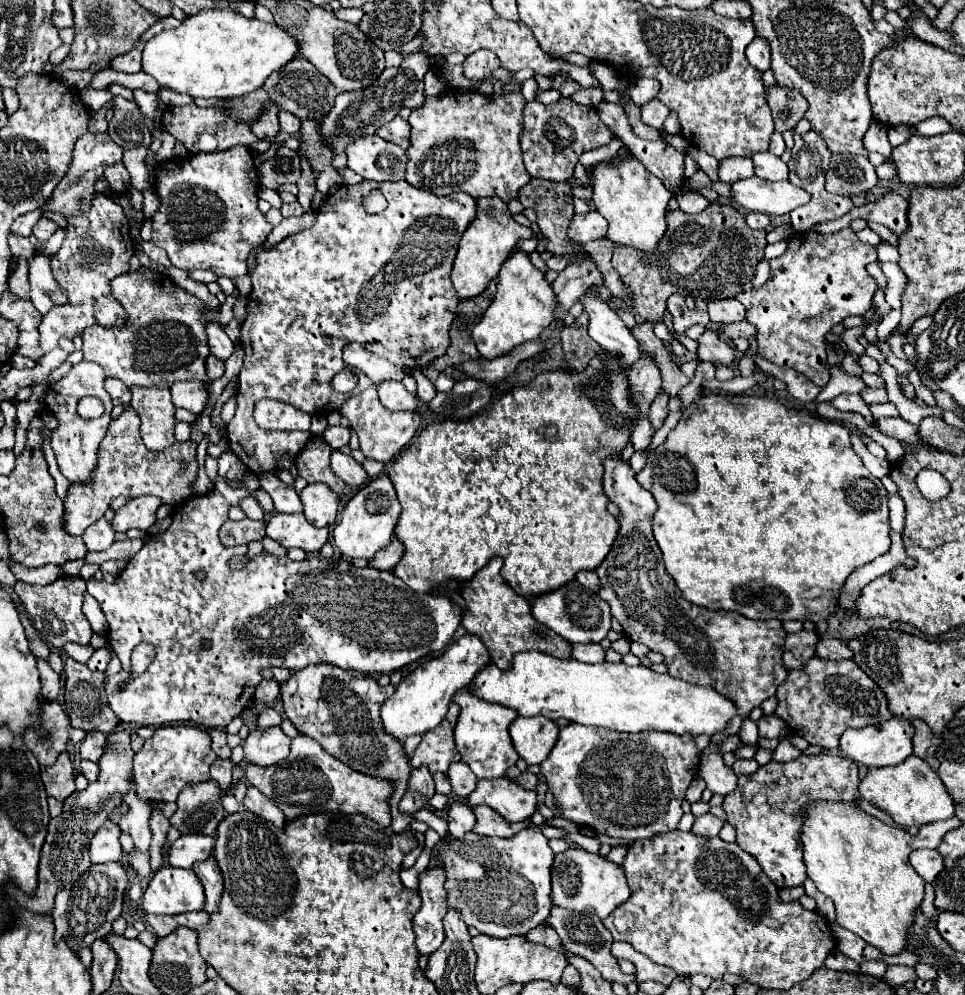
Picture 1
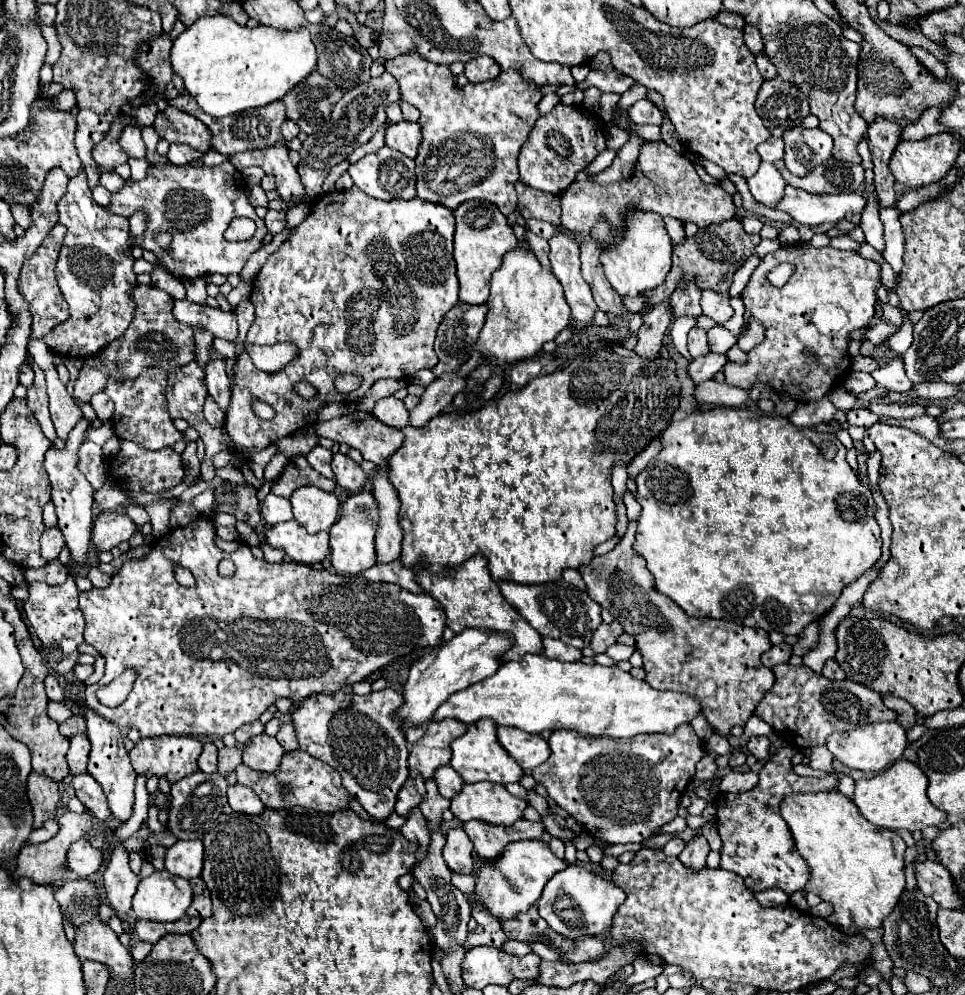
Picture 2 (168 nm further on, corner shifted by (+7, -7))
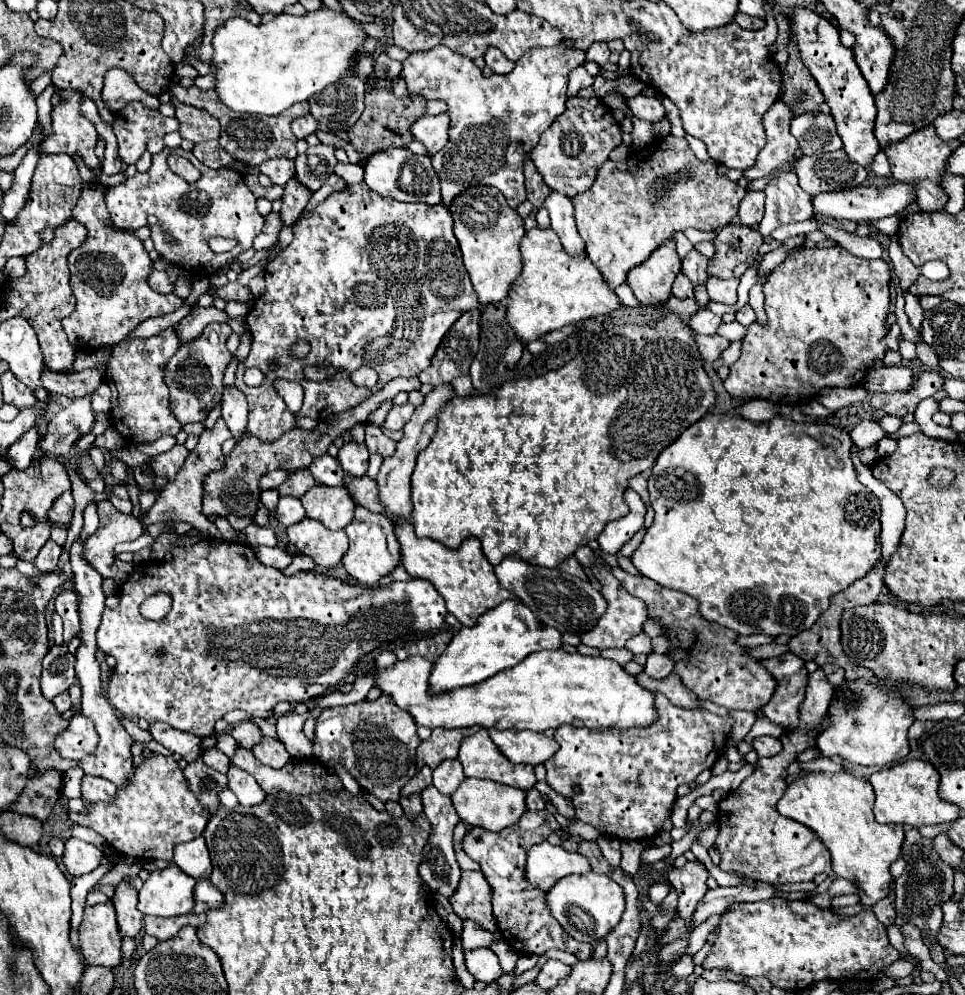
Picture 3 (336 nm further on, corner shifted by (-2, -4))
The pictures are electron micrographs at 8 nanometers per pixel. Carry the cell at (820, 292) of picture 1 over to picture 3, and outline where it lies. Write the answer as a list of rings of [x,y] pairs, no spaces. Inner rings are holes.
[[[795,247],[787,259],[767,277],[767,283],[763,285],[763,295],[765,295],[765,313],[769,317],[769,325],[767,327],[759,327],[757,323],[747,327],[747,337],[743,339],[743,347],[741,347],[741,357],[729,367],[731,373],[725,379],[725,389],[729,391],[729,395],[735,397],[755,397],[755,399],[767,399],[773,403],[805,403],[811,401],[819,395],[821,389],[825,387],[855,387],[861,383],[865,371],[869,369],[869,365],[875,359],[881,359],[883,353],[887,351],[887,345],[881,341],[887,335],[885,329],[885,319],[889,315],[889,283],[891,283],[891,269],[889,263],[883,259],[877,261],[867,261],[867,259],[859,259],[855,255],[851,255],[847,249],[843,247],[831,247],[831,249],[809,249],[809,247]]]

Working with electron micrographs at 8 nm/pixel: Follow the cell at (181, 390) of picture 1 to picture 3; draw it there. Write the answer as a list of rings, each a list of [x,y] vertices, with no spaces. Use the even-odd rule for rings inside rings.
[[[211,323],[205,327],[203,335],[197,337],[189,347],[179,347],[179,351],[169,359],[165,367],[165,379],[171,391],[171,407],[181,423],[197,423],[205,421],[209,411],[221,403],[221,387],[223,373],[231,363],[231,353],[225,347],[229,331],[227,323]]]

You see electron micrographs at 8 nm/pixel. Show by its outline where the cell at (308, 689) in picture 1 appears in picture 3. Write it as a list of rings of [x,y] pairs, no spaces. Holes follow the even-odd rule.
[[[381,695],[375,701],[323,709],[317,717],[313,755],[343,765],[369,795],[387,803],[399,801],[401,787],[415,775],[415,749],[419,743],[417,725],[409,711],[397,707],[389,695]]]

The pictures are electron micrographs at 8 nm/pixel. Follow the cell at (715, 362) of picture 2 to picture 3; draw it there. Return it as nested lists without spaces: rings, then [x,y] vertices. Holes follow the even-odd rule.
[[[733,341],[723,353],[721,353],[721,361],[723,361],[723,365],[733,365],[737,359],[739,359],[739,353],[741,353],[741,343],[737,343],[737,341]]]

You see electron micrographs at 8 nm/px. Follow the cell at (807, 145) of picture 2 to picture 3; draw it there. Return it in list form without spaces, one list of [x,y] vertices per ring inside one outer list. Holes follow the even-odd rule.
[[[799,115],[791,121],[791,135],[799,141],[803,155],[823,155],[843,147],[831,115]]]

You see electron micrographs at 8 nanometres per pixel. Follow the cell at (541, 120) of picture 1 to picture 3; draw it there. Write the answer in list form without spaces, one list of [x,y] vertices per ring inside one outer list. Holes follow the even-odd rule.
[[[569,97],[567,111],[541,135],[537,147],[531,151],[531,161],[537,173],[553,189],[567,197],[573,197],[593,185],[601,165],[609,159],[609,153],[621,145],[621,129],[611,115],[611,109],[601,99]]]

